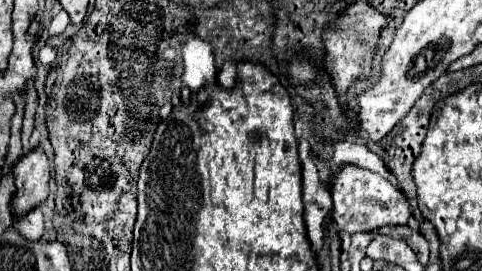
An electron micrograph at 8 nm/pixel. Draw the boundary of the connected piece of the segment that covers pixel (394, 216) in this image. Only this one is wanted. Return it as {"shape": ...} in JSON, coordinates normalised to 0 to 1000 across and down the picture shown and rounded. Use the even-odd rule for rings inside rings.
{"shape":[[[707,609],[687,661],[687,720],[691,720],[691,808],[703,845],[732,860],[778,852],[799,830],[844,830],[853,801],[849,749],[840,720],[807,675],[799,653],[782,653],[745,609]],[[786,661],[786,668],[782,668]]]}

